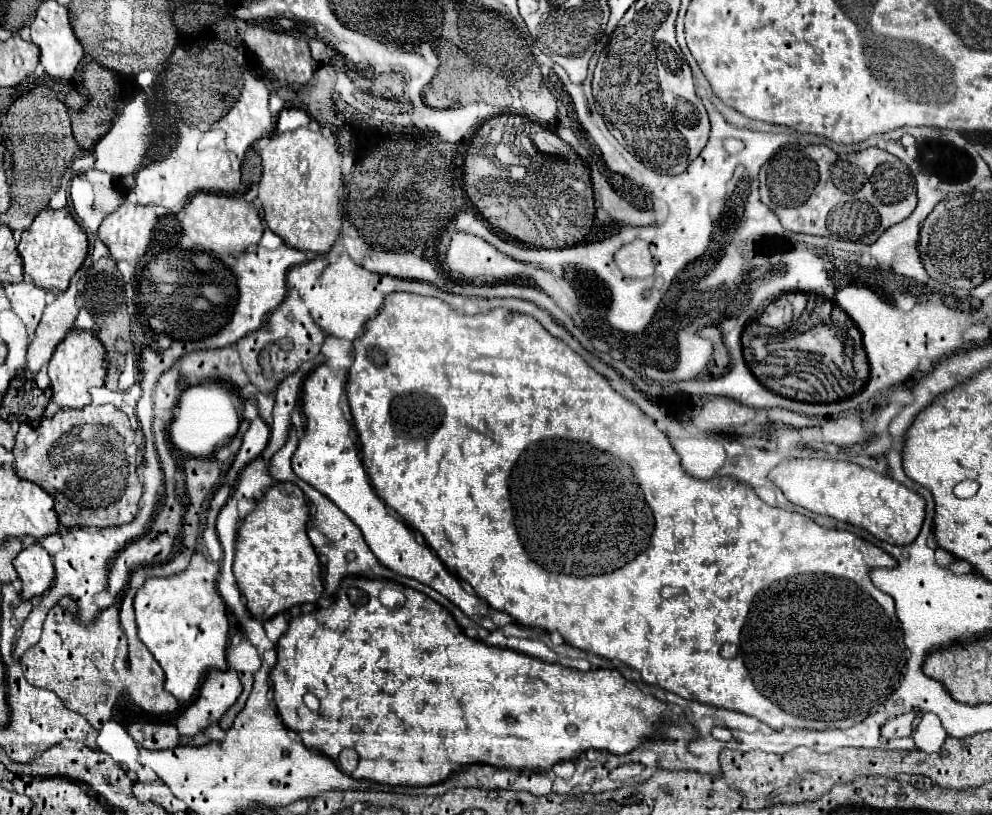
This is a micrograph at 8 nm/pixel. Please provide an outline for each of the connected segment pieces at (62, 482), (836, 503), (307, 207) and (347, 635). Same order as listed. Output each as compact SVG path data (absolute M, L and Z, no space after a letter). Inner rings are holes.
M113 404L59 410L53 418L41 418L37 428L21 424L13 448L15 470L35 482L55 500L55 512L63 526L121 526L137 516L141 484L135 474L135 432L129 418Z
M785 458L769 472L769 480L793 504L859 526L875 538L895 546L911 544L925 518L925 500L917 492L905 488L887 474L879 474L855 462L829 458Z
M309 126L297 128L283 134L271 134L261 142L263 158L263 176L259 180L259 200L263 202L267 226L281 236L289 246L309 252L329 252L333 242L339 236L339 226L343 222L340 191L343 188L341 172L341 154L331 140L323 138L321 132L311 130Z
M349 576L341 582L337 590L337 598L329 608L319 608L309 614L301 614L299 618L289 620L287 632L279 638L277 642L277 664L271 670L271 684L275 690L275 704L277 712L283 720L283 724L291 730L301 732L301 740L307 748L313 748L315 752L321 752L329 756L335 764L339 764L339 754L345 748L353 748L359 754L359 764L355 768L355 778L365 778L381 784L391 784L391 786L429 786L445 780L453 770L467 766L467 764L491 764L497 768L549 768L561 760L573 760L585 750L607 750L613 754L627 754L633 748L637 748L645 738L651 738L657 734L657 724L661 722L663 716L669 716L669 708L665 702L657 700L655 696L649 696L641 692L633 682L625 680L617 670L589 670L589 672L579 672L579 670L569 670L559 664L549 664L513 650L505 650L499 646L489 646L479 640L471 640L463 634L455 618L435 600L429 596L411 590L403 584L391 582L391 580L371 580L371 578L359 578L359 576ZM357 588L363 592L363 604L353 606L349 600L347 590ZM381 588L397 588L405 594L407 602L399 610L389 610L379 602L379 592ZM311 692L319 698L321 706L317 712L311 712L303 704L303 694ZM511 714L517 724L507 724L505 716Z

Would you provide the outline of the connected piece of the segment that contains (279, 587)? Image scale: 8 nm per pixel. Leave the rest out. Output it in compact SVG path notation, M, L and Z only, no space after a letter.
M277 482L269 486L253 512L241 522L235 544L233 574L247 600L247 610L257 620L269 620L291 606L315 602L321 596L321 566L307 536L307 522L307 500L301 488L291 482Z

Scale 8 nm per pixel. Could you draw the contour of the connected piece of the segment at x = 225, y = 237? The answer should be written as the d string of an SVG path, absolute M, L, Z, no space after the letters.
M197 192L189 204L177 214L183 234L195 242L197 248L209 254L241 254L249 246L255 246L263 236L263 224L259 220L257 208L243 200L241 196L227 196L215 192Z

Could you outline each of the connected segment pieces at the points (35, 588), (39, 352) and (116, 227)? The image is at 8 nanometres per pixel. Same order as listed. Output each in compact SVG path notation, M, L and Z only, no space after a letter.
M39 542L23 548L13 560L13 566L21 578L21 598L25 600L41 596L55 578L51 556Z
M71 282L65 292L57 294L57 298L45 306L43 318L35 330L35 338L27 350L27 368L31 374L37 374L39 368L49 362L55 346L71 330L79 312L79 306L75 304L77 294L75 282Z
M121 204L115 212L103 218L99 238L107 244L115 260L139 262L151 242L151 232L157 222L153 206Z

